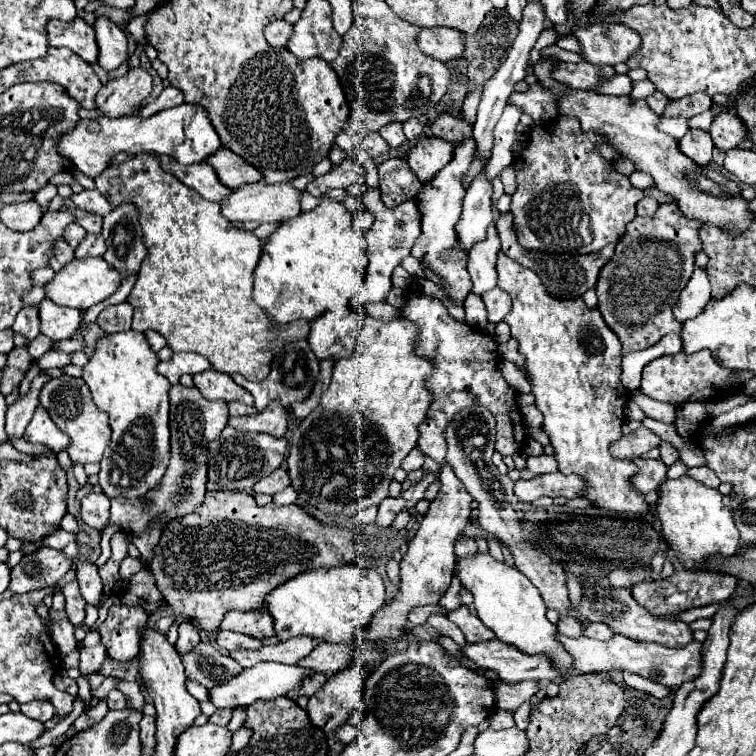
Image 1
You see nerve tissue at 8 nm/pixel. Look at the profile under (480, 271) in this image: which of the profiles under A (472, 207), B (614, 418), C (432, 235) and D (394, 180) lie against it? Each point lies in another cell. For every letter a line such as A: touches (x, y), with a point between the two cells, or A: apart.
A: touches (480, 241)
B: touches (495, 267)
C: touches (468, 273)
D: apart

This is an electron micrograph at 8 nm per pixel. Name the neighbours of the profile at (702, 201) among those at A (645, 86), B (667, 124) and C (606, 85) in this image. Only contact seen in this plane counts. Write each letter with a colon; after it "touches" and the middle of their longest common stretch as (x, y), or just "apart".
A: touches (635, 101)
B: touches (663, 132)
C: touches (609, 94)

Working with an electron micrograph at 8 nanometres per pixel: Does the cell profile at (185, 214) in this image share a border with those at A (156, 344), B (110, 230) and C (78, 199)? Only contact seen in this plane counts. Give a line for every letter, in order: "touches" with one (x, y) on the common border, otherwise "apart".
A: touches (159, 333)
B: touches (140, 228)
C: touches (104, 197)

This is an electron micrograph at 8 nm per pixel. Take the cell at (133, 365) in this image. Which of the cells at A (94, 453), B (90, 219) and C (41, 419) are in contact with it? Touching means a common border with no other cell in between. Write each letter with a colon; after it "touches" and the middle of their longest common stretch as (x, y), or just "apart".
A: touches (103, 413)
B: apart
C: apart

